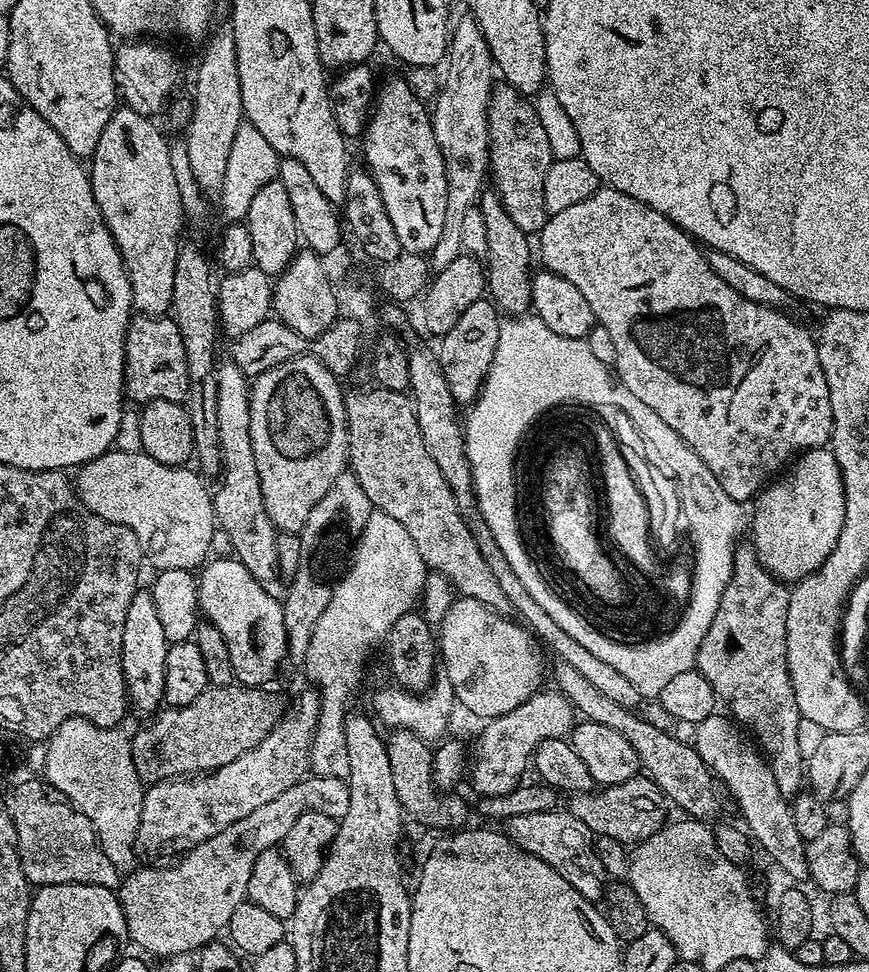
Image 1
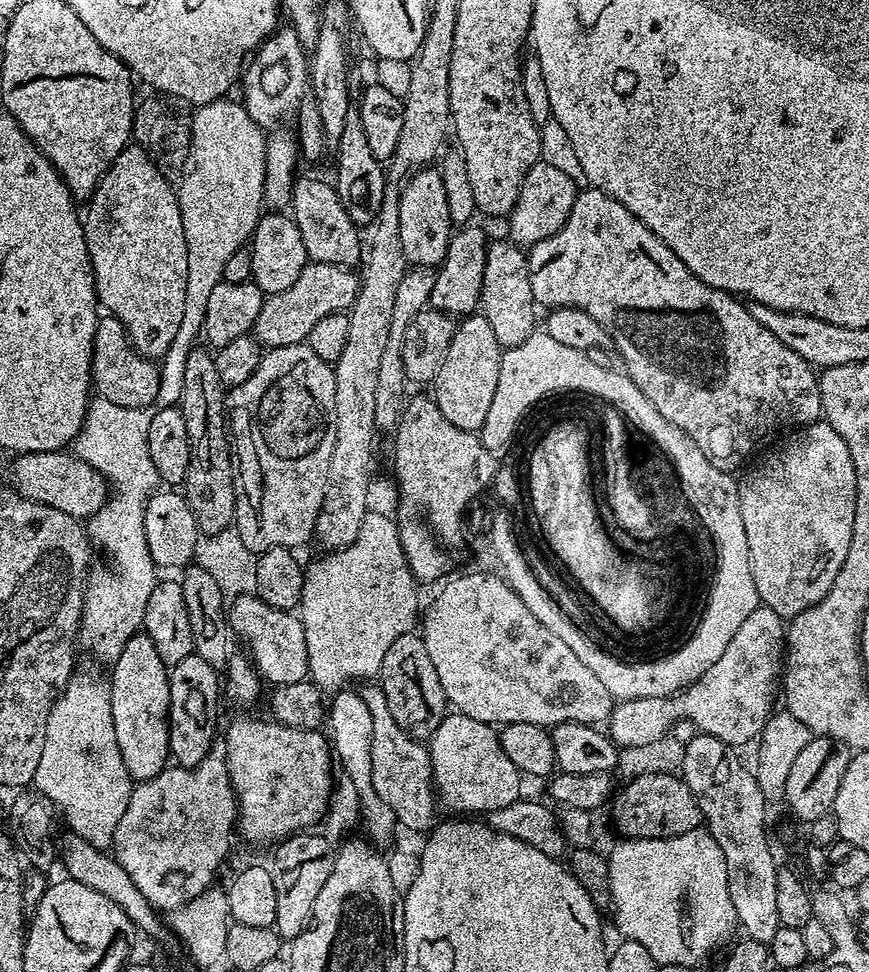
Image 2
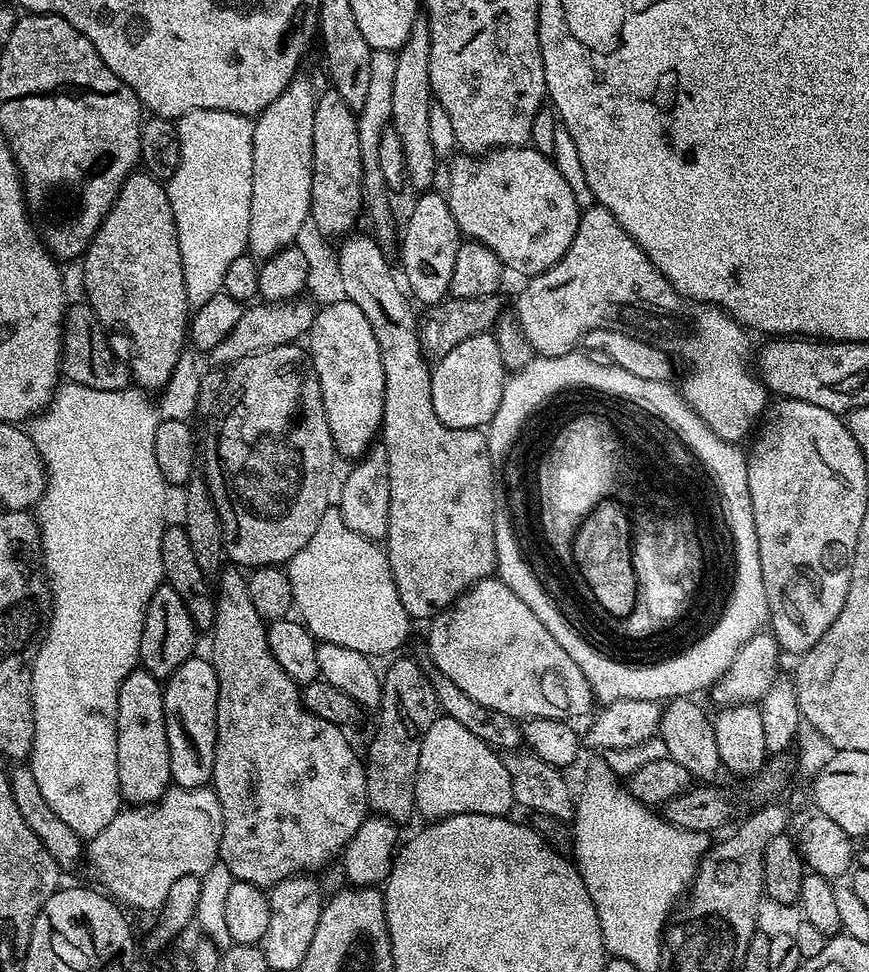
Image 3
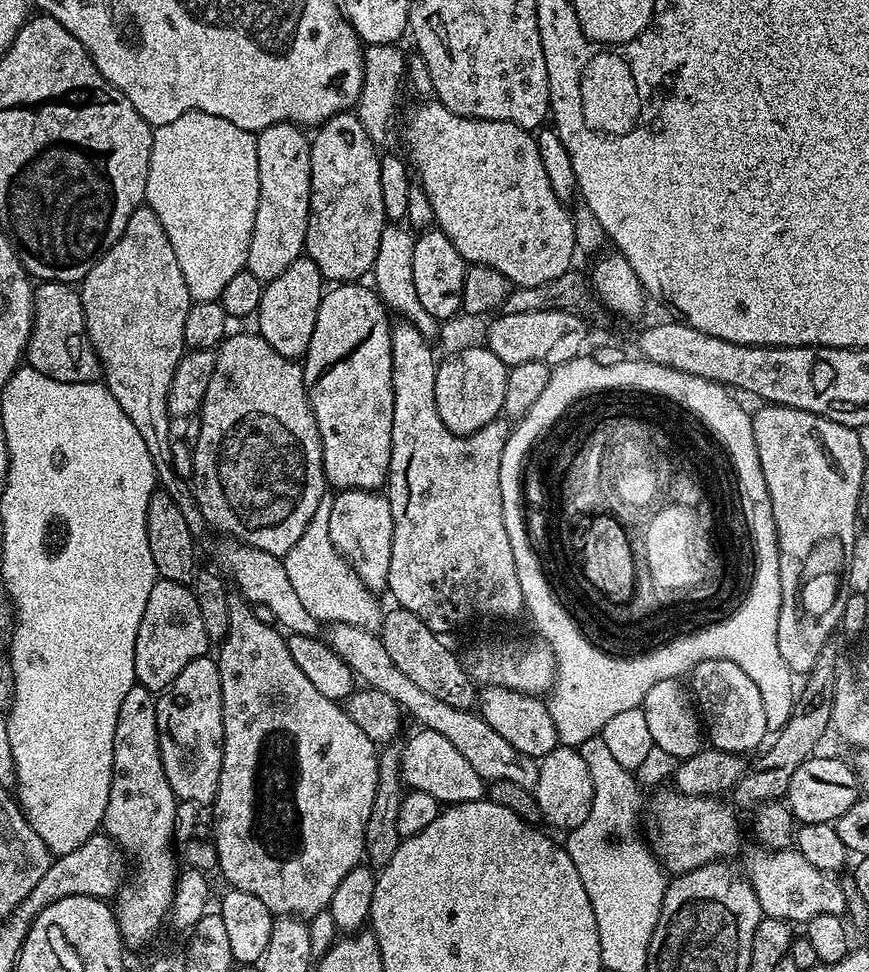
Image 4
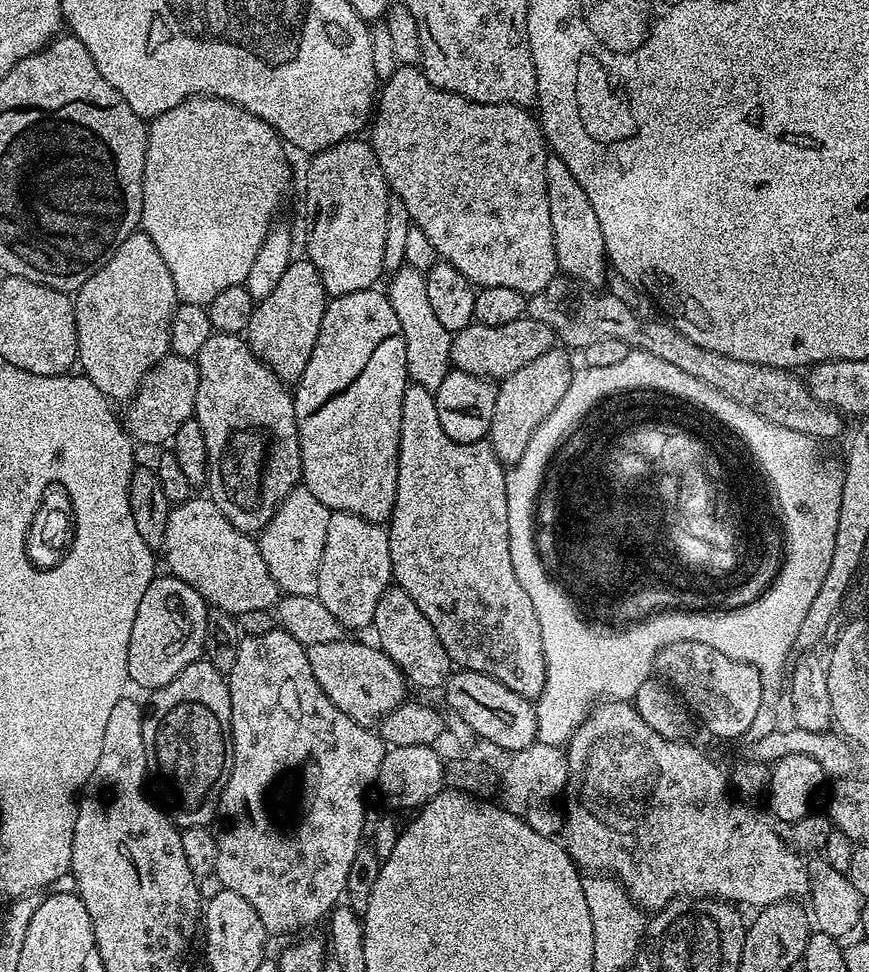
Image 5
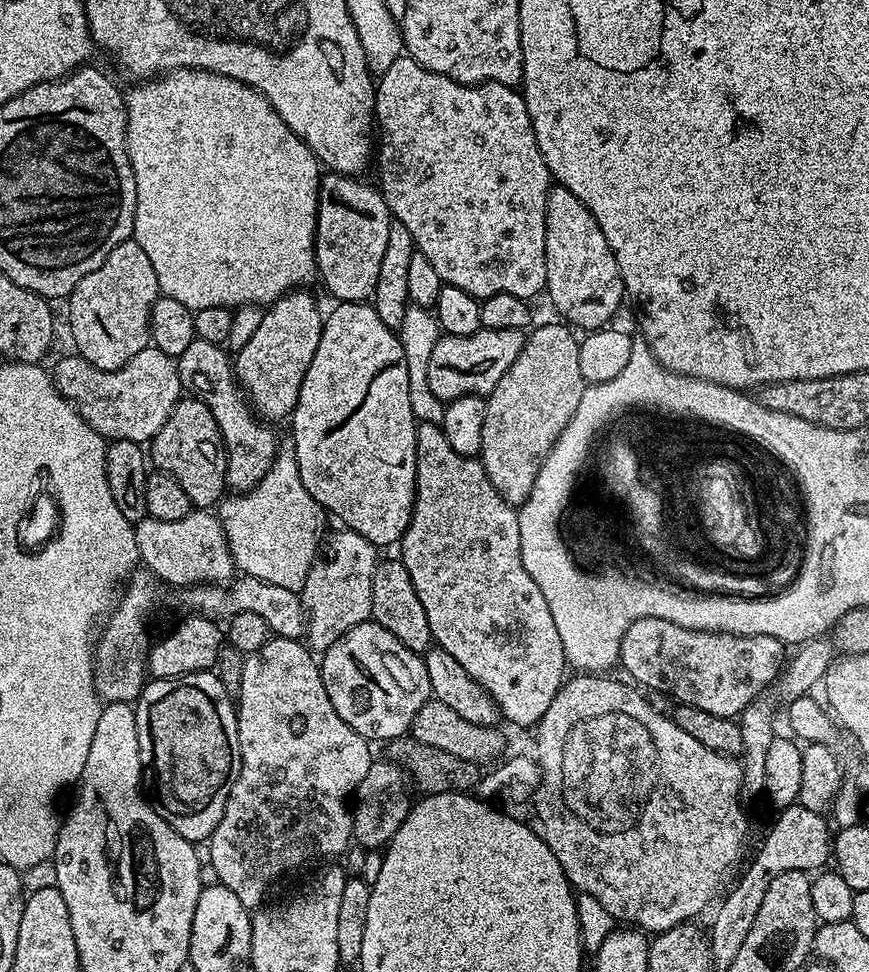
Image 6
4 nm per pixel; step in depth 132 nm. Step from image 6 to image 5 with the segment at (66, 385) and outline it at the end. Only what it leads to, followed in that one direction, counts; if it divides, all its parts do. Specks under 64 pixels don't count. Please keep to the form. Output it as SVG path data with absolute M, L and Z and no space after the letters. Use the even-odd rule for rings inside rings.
M164 356L148 371L140 389L127 405L128 413L122 420L126 431L137 445L164 444L178 434L186 421L193 419L198 398L198 366L195 359L186 356Z

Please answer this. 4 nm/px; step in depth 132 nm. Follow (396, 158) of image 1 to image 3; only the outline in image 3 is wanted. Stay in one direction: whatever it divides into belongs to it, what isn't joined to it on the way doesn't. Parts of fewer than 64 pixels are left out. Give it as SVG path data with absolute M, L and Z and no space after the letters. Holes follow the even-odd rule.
M429 190L419 193L415 198L416 205L408 221L402 224L404 237L400 240L399 271L411 299L417 305L431 306L449 299L452 290L450 278L454 274L454 261L458 258L462 233L458 222L454 222L454 214L450 214L447 195L440 193L439 196L436 190Z

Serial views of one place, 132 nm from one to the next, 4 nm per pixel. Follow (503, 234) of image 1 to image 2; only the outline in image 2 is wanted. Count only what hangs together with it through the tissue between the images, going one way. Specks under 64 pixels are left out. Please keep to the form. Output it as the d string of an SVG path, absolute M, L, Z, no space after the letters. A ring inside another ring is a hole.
M493 239L486 250L486 274L482 274L482 294L479 311L494 329L494 338L498 338L501 349L522 346L538 328L538 305L534 290L530 290L530 270L525 249L512 243L511 239Z

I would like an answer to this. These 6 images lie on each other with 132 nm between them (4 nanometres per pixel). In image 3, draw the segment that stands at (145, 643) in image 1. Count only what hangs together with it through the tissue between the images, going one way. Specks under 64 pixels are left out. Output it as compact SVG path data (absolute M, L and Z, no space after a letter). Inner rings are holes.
M137 666L120 687L116 715L116 745L121 797L132 806L160 801L162 794L172 784L170 746L166 742L164 684L143 666Z

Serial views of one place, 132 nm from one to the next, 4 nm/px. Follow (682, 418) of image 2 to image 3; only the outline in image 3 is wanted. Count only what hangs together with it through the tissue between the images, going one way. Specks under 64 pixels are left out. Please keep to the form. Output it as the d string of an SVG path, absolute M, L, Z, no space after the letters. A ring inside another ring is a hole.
M595 206L581 211L578 234L574 234L570 250L566 250L566 254L562 254L560 261L550 266L550 270L531 277L525 284L528 285L521 290L516 300L514 315L533 353L565 356L583 341L590 330L599 328L639 336L668 353L669 357L688 363L688 373L684 381L678 384L678 391L698 414L698 418L702 418L702 422L706 422L706 426L723 440L743 441L743 436L757 427L769 407L770 393L763 382L759 380L754 384L754 374L746 376L746 372L754 372L746 370L754 368L754 344L752 348L753 337L749 329L729 316L723 308L685 299L676 292L674 286L670 286L667 278L650 262L648 255L636 245L634 238L630 238L630 234L618 226L618 218L614 218L610 210Z

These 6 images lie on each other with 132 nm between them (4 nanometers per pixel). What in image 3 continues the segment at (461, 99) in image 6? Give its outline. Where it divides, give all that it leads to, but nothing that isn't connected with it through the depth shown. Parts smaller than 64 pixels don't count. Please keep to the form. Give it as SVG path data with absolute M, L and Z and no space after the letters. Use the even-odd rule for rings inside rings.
M494 148L483 154L460 154L451 164L446 195L454 222L458 222L461 233L467 239L482 242L482 246L490 246L509 273L521 272L524 278L537 276L550 270L550 266L558 263L562 254L570 250L574 234L578 234L581 210L574 202L569 183L562 178L551 159L543 156L537 148Z

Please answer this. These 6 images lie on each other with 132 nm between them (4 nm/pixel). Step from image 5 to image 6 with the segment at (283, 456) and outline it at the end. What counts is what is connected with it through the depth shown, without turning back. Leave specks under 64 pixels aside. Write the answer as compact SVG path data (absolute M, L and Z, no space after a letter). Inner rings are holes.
M194 339L186 350L182 350L180 356L175 357L180 387L189 397L200 400L214 414L214 418L220 427L220 433L224 439L224 452L228 456L226 466L226 478L228 488L232 490L247 490L264 475L264 471L272 464L272 458L276 454L278 439L276 440L275 427L269 426L252 411L251 404L248 403L240 383L236 381L236 370L234 360L231 355L221 345L205 340Z

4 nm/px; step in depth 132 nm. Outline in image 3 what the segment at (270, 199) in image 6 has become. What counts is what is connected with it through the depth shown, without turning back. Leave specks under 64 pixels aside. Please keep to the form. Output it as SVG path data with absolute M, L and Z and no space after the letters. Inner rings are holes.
M191 108L185 116L181 116L176 124L176 133L180 136L180 161L176 173L166 182L170 206L174 210L174 222L178 230L178 250L182 254L182 274L186 278L186 294L189 305L193 309L202 306L214 294L223 292L226 282L226 270L234 262L234 258L245 255L250 234L250 190L252 189L252 171L254 170L254 130L253 121L247 116L226 110L210 110L209 108Z

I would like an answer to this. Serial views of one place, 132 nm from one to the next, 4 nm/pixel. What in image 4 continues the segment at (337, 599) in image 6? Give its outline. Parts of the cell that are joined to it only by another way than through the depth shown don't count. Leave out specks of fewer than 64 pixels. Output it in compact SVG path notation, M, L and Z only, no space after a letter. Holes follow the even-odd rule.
M353 488L339 491L332 499L329 533L336 551L342 556L359 556L354 560L354 567L367 587L376 592L383 591L388 583L393 549L393 514L387 495Z

